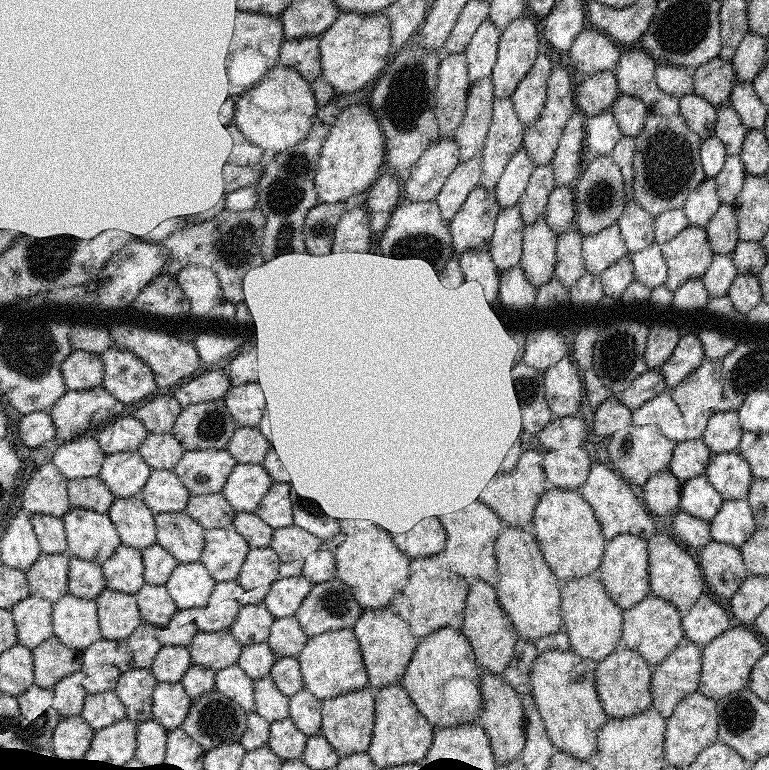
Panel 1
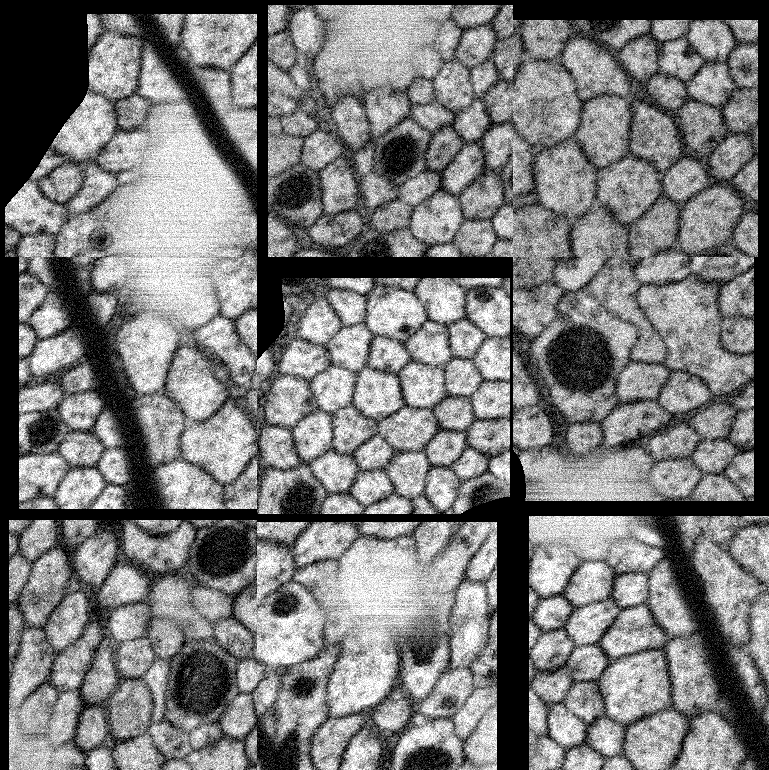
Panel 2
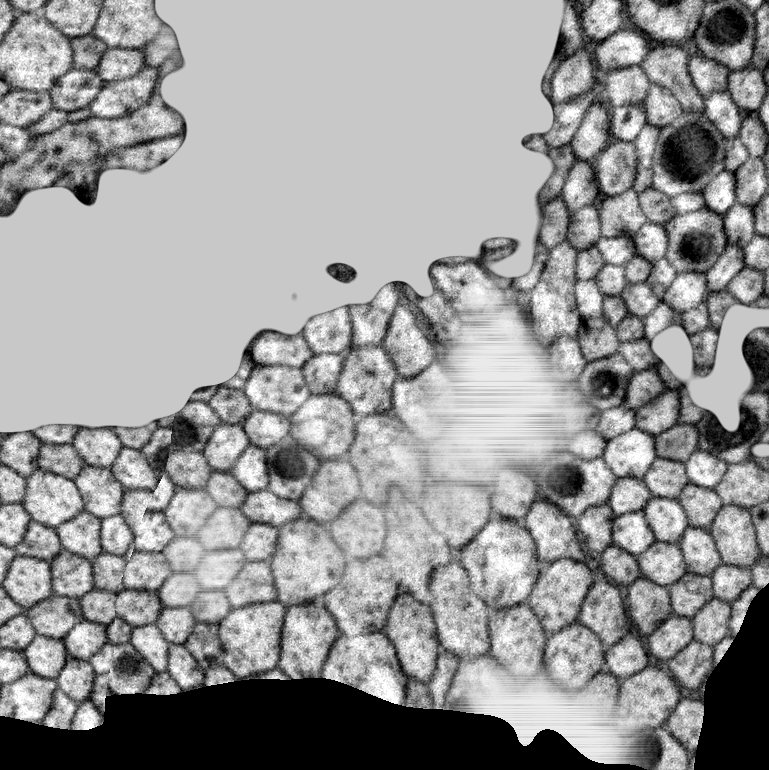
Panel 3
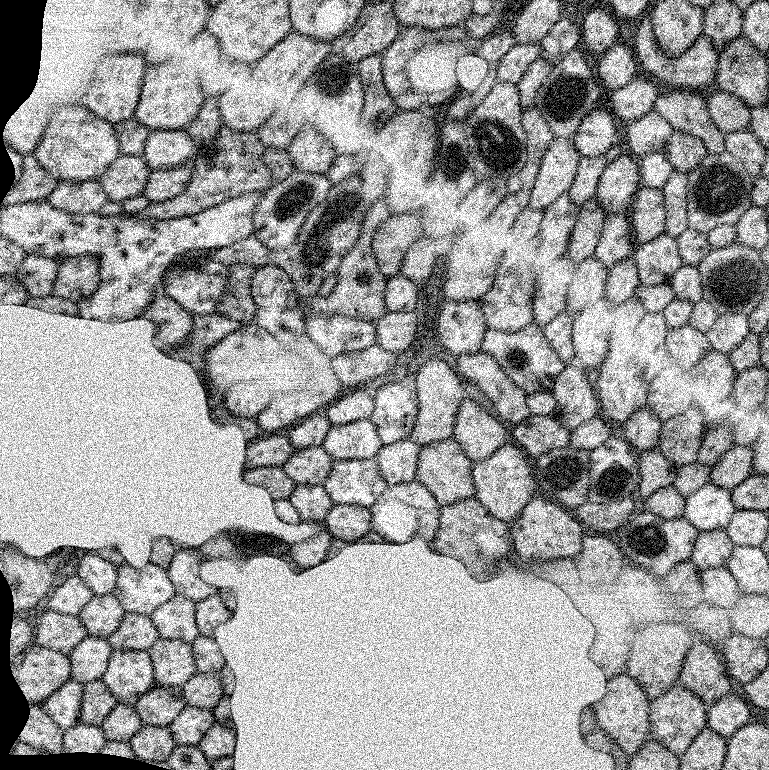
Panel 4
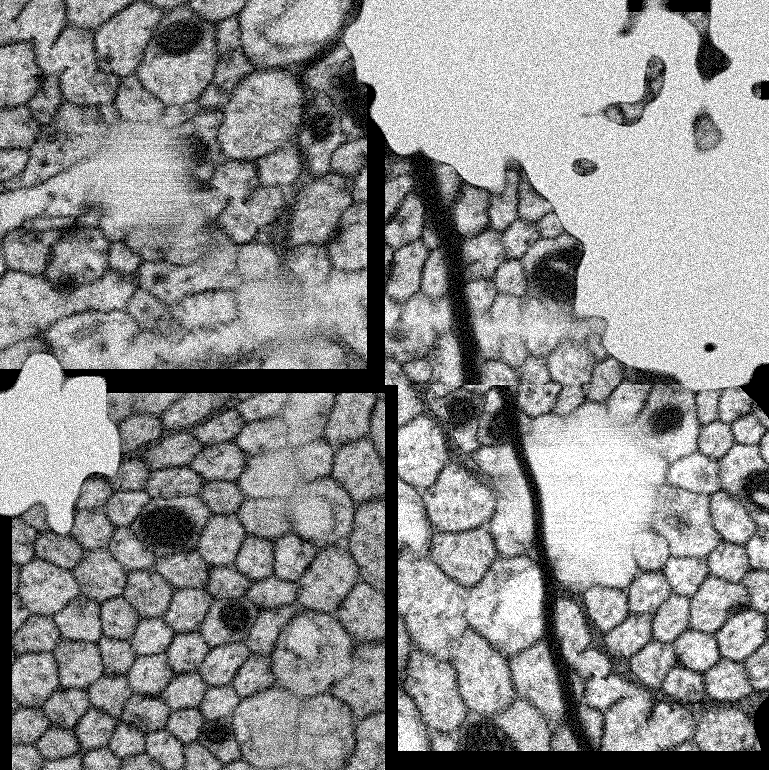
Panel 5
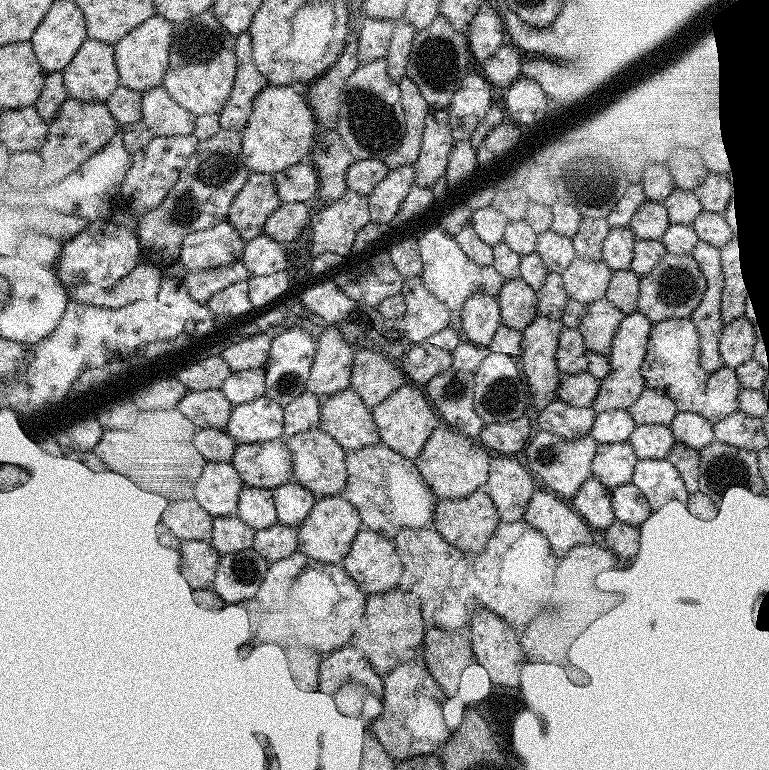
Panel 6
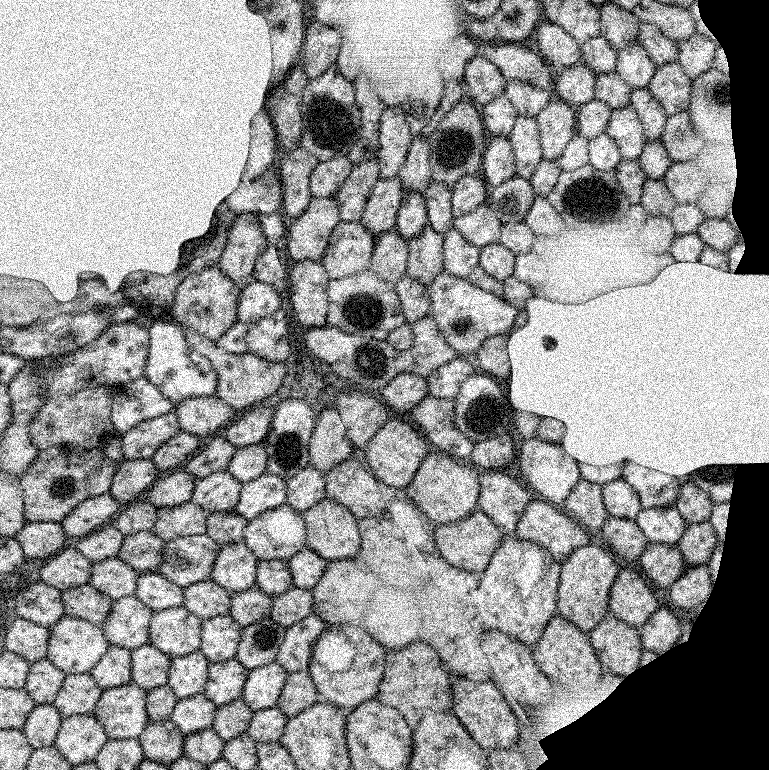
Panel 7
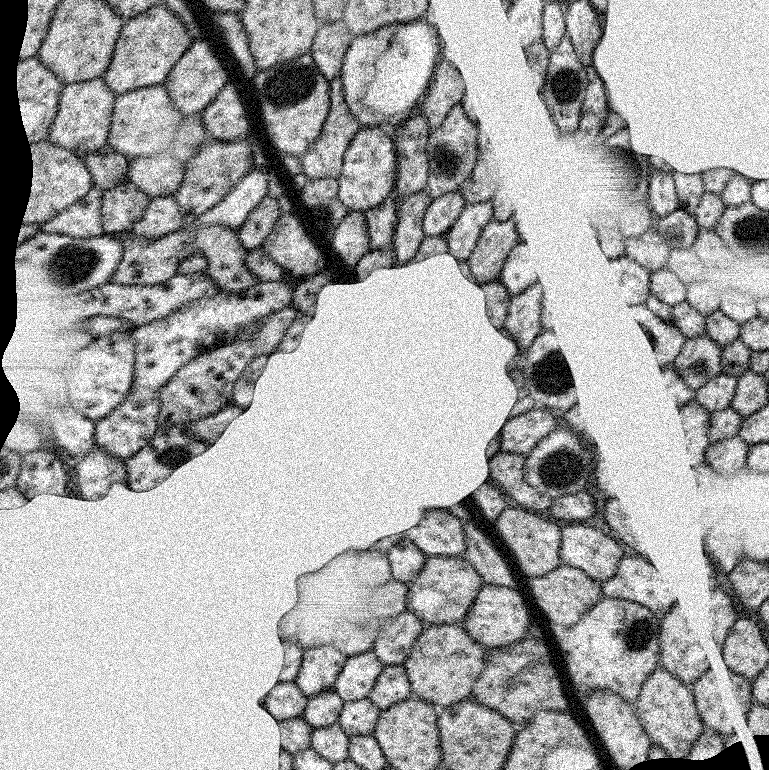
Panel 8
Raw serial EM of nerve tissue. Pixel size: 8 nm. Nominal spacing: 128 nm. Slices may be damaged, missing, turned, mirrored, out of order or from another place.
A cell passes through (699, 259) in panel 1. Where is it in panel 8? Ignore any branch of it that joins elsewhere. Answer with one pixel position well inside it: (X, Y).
(751, 234)

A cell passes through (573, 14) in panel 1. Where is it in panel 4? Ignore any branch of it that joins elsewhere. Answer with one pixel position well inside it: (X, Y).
(616, 68)

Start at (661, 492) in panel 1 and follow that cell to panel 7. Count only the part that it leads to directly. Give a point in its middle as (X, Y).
(585, 504)

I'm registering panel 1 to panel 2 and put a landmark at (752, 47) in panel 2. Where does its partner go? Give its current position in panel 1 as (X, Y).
(765, 487)

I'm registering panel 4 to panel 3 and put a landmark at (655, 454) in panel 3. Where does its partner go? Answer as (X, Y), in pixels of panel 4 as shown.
(739, 502)

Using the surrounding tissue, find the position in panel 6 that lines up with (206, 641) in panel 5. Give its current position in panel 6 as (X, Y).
(220, 594)

